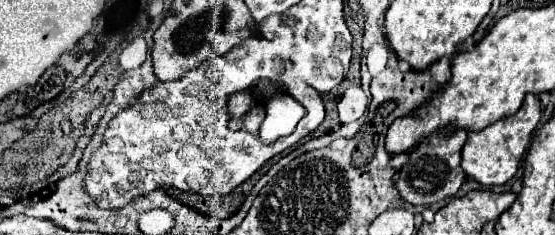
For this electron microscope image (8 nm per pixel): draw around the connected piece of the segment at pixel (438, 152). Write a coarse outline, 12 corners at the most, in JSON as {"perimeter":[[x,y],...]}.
{"perimeter":[[466,130],[434,134],[396,174],[414,206],[454,196],[466,180]]}

